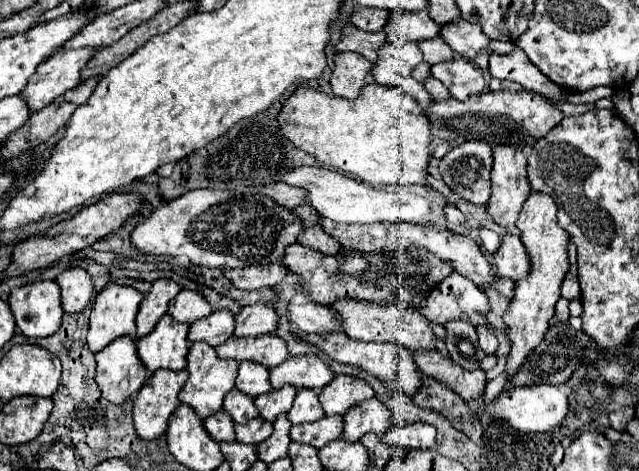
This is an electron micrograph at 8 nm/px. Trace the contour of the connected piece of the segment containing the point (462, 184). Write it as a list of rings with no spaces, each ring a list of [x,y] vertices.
[[[479,140],[465,142],[439,160],[443,182],[467,202],[479,206],[485,206],[489,202],[491,168],[493,148],[487,142]]]

